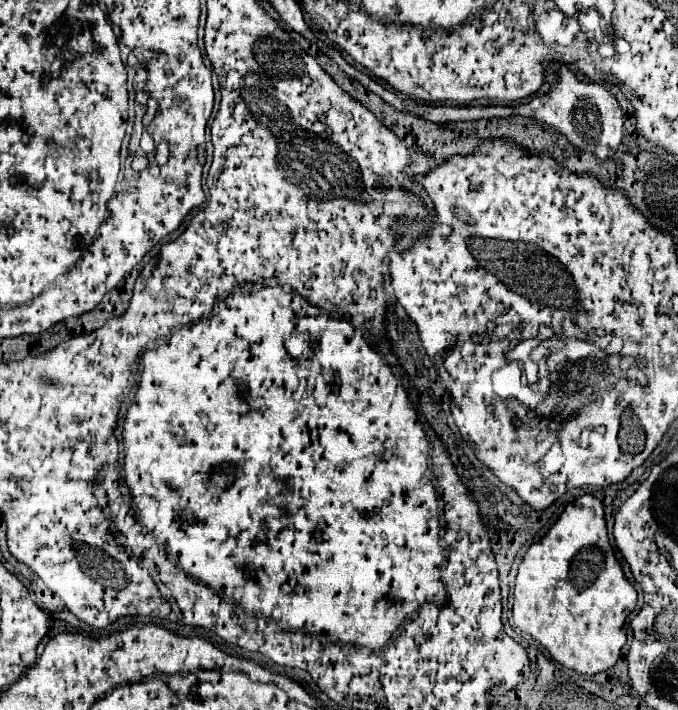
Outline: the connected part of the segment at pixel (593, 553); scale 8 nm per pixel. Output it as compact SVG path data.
M585 494L569 503L547 536L527 550L519 564L513 598L514 624L547 648L553 660L561 666L569 666L584 675L594 675L605 672L621 658L621 648L625 646L625 620L635 610L637 592L615 558L607 536L603 506L595 496Z

